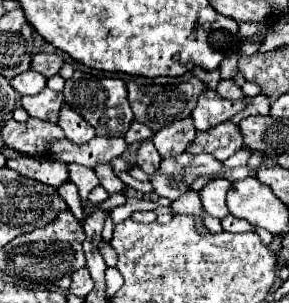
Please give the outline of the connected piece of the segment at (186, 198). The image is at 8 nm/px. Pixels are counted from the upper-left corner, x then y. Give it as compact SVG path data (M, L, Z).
M185 192L181 194L173 204L173 214L193 214L197 216L197 230L205 230L203 226L203 220L201 220L201 200L199 200L199 194L197 192Z

